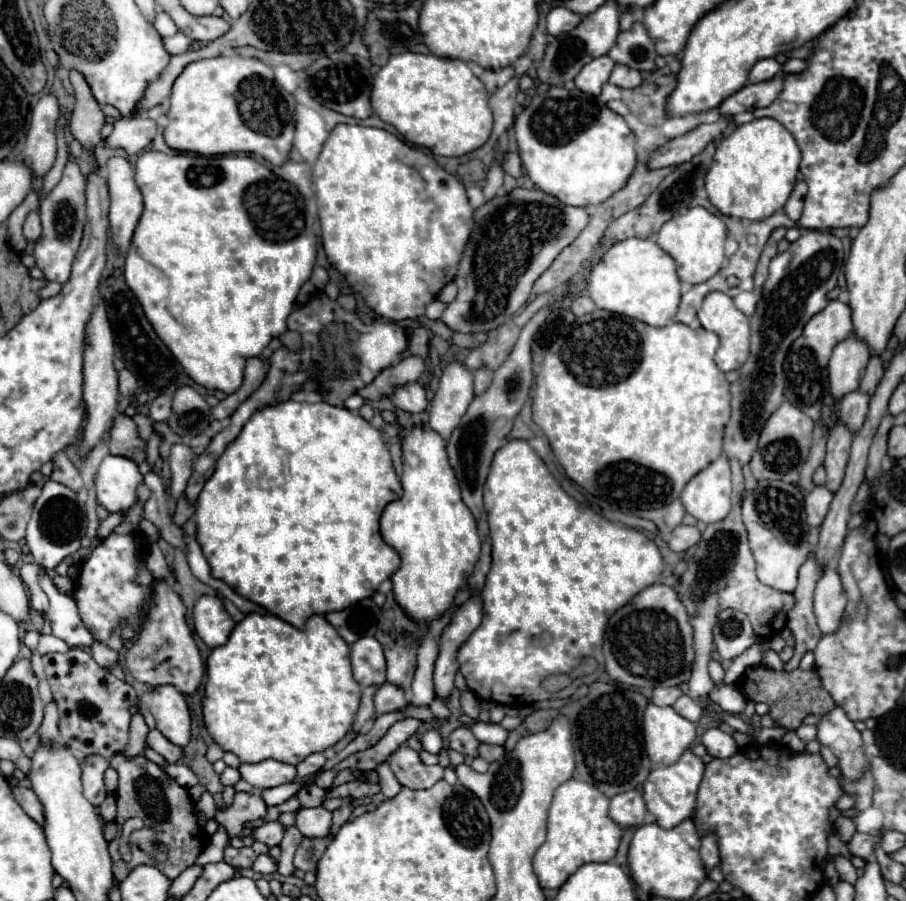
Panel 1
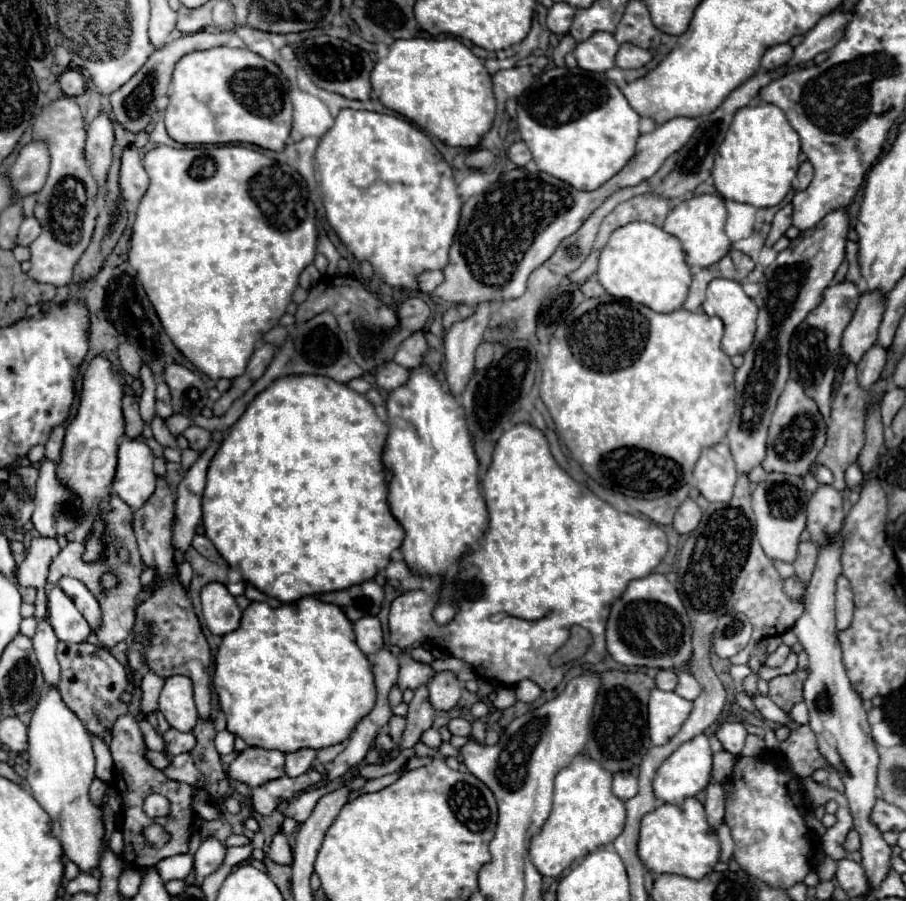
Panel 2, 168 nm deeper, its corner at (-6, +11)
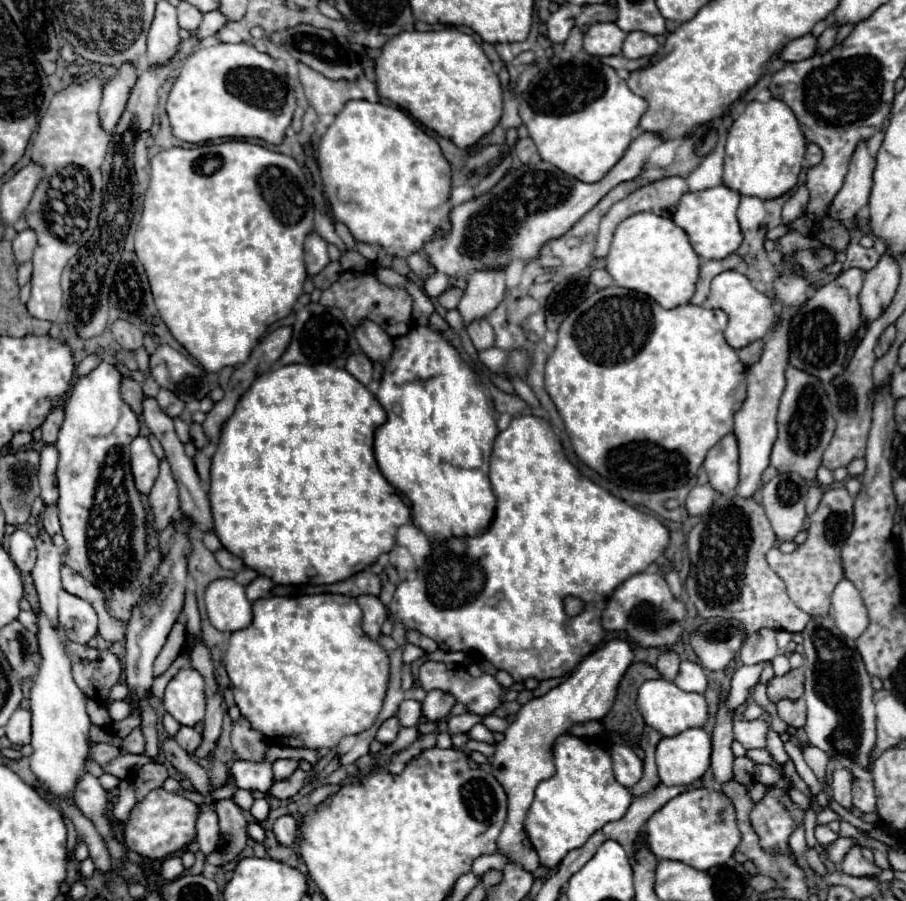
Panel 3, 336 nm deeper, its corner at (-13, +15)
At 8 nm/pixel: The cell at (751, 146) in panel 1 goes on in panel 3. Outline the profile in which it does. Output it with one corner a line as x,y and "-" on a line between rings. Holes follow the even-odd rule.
770,98
768,102
754,100
728,130
724,186
742,196
758,196
760,200
778,198
796,186
804,152
806,140
794,112
778,98

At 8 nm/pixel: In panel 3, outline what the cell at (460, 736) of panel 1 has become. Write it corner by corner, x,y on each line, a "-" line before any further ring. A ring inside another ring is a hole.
470,712
466,714
460,714
460,716
450,716
448,720
448,732
450,734
458,734
458,732
468,732
474,724
478,724
482,718
480,716
474,716

